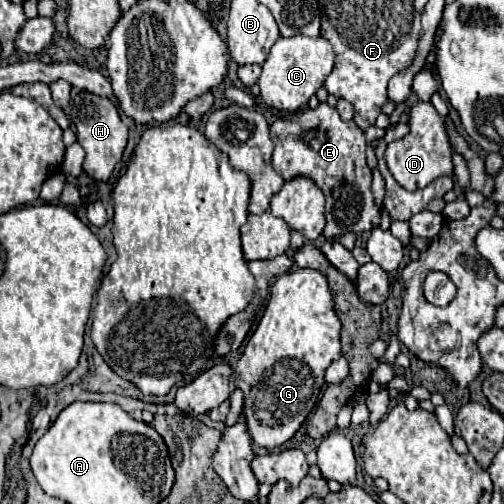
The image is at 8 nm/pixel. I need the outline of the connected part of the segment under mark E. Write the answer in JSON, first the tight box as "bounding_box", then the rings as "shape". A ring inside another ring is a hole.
{"bounding_box":[270,102,380,240],"shape":[[[322,102],[316,110],[306,108],[306,110],[298,110],[292,114],[286,114],[284,118],[276,120],[270,126],[270,138],[274,142],[274,154],[272,154],[272,166],[278,174],[282,174],[284,180],[290,178],[310,178],[314,180],[314,184],[322,190],[324,198],[326,198],[326,228],[324,228],[324,238],[332,240],[338,238],[342,234],[354,232],[354,234],[362,234],[372,230],[374,226],[380,224],[380,210],[374,204],[372,198],[372,190],[370,190],[370,182],[372,182],[372,172],[366,164],[366,138],[364,132],[350,120],[344,122],[338,114],[336,108],[328,106],[326,102]]]}

